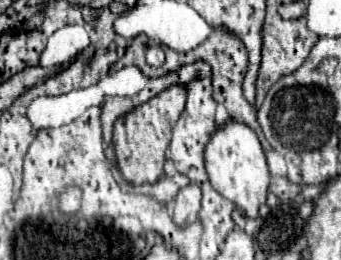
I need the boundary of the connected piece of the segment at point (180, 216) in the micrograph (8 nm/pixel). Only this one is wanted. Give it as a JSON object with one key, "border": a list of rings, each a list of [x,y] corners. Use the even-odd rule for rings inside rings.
{"border":[[[187,184],[175,196],[175,210],[173,210],[175,224],[183,226],[195,222],[199,210],[201,210],[201,188],[197,184]]]}

